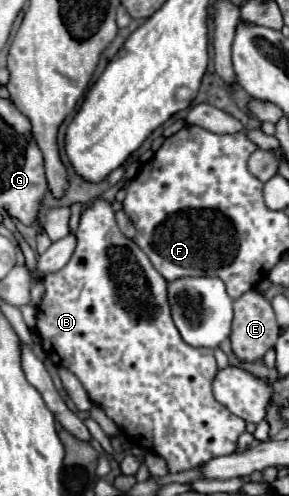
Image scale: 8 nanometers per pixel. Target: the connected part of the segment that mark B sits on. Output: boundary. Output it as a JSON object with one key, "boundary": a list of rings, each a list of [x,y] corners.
{"boundary":[[[96,197],[92,201],[90,207],[86,207],[80,215],[80,225],[78,225],[78,231],[76,231],[76,249],[70,257],[70,261],[66,263],[64,269],[60,269],[58,273],[52,273],[44,279],[44,287],[46,287],[46,293],[42,297],[42,303],[38,307],[38,315],[36,315],[36,333],[40,335],[40,341],[42,341],[42,347],[48,355],[48,359],[56,365],[56,367],[66,367],[70,369],[78,379],[80,383],[84,385],[84,389],[88,391],[90,399],[100,405],[106,415],[122,429],[126,431],[132,441],[138,445],[138,447],[144,447],[146,451],[152,451],[156,455],[160,455],[166,463],[168,463],[168,469],[170,473],[180,473],[180,471],[188,471],[188,469],[198,469],[202,467],[204,463],[208,463],[210,459],[214,457],[224,457],[224,455],[230,455],[236,451],[236,441],[238,437],[244,433],[244,419],[232,415],[224,405],[220,405],[214,395],[212,395],[212,381],[214,381],[214,375],[216,375],[216,359],[214,359],[214,349],[196,349],[196,347],[188,347],[182,339],[180,339],[180,333],[176,331],[174,323],[172,323],[172,317],[170,317],[170,311],[168,311],[168,299],[166,299],[166,279],[152,267],[150,259],[144,255],[144,251],[134,243],[130,241],[128,237],[124,237],[124,233],[118,229],[118,223],[116,223],[116,217],[114,217],[114,209],[112,209],[112,203],[106,201],[104,197]]]}

